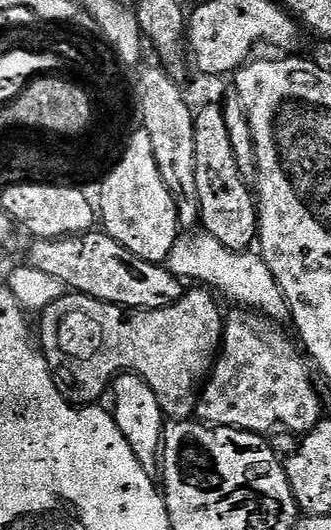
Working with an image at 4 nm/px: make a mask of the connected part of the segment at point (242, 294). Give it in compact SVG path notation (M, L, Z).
M189 234L181 236L174 244L173 250L170 251L167 267L180 279L195 280L191 282L198 282L200 285L214 290L220 297L222 297L221 295L228 296L229 299L239 303L236 305L256 314L262 314L272 322L290 321L291 311L287 305L285 294L273 278L273 270L269 270L269 266L265 266L258 251L234 252L221 246L221 242L217 242L217 238L199 234L199 237L194 240Z

